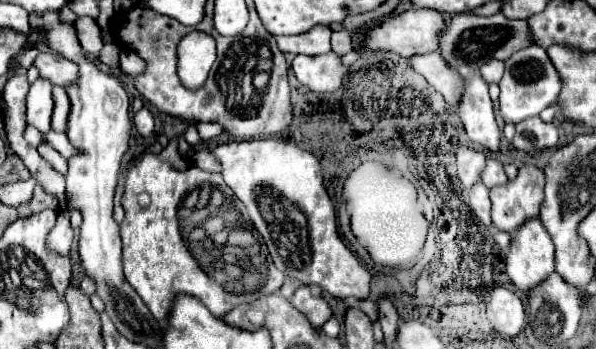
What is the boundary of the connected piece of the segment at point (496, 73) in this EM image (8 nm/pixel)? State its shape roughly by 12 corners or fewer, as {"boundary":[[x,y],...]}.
{"boundary":[[488,60],[480,66],[482,78],[500,82],[504,74],[504,62]]}

